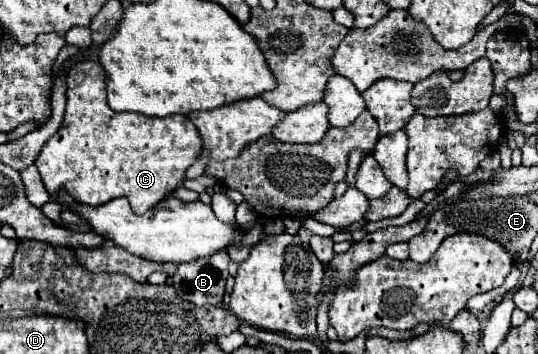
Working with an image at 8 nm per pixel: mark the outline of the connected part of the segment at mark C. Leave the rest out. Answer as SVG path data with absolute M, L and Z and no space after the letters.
M83 61L73 65L67 73L67 109L65 119L55 133L39 151L35 167L45 183L45 189L53 199L65 189L77 203L97 207L115 197L127 197L131 209L143 215L155 207L163 197L175 191L185 181L185 171L195 163L201 151L201 137L195 125L185 115L167 117L147 117L137 113L117 113L111 111L105 99L105 73L97 61Z

